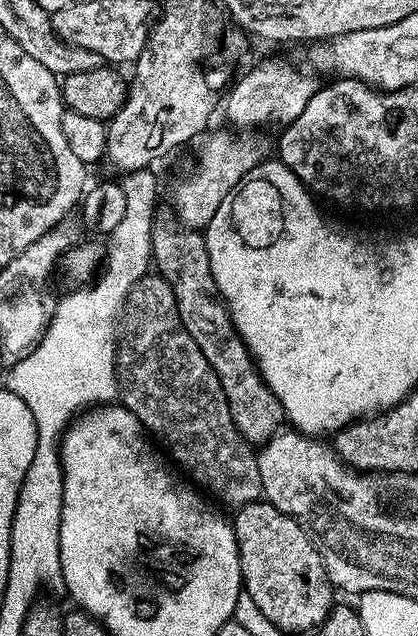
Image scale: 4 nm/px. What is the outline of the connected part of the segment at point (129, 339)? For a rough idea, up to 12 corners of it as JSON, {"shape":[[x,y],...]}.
{"shape":[[160,275],[125,300],[120,404],[223,504],[262,500]]}

